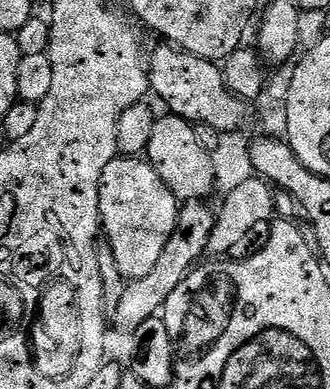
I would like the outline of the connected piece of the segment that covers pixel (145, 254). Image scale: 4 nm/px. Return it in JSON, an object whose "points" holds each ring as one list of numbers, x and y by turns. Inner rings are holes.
{"points":[[117,158,105,166,99,187,99,218,105,242,113,248,118,269,127,282,145,278,157,266,165,246,175,233,179,221,181,202,171,192,171,187,153,170,146,159,123,160]]}

